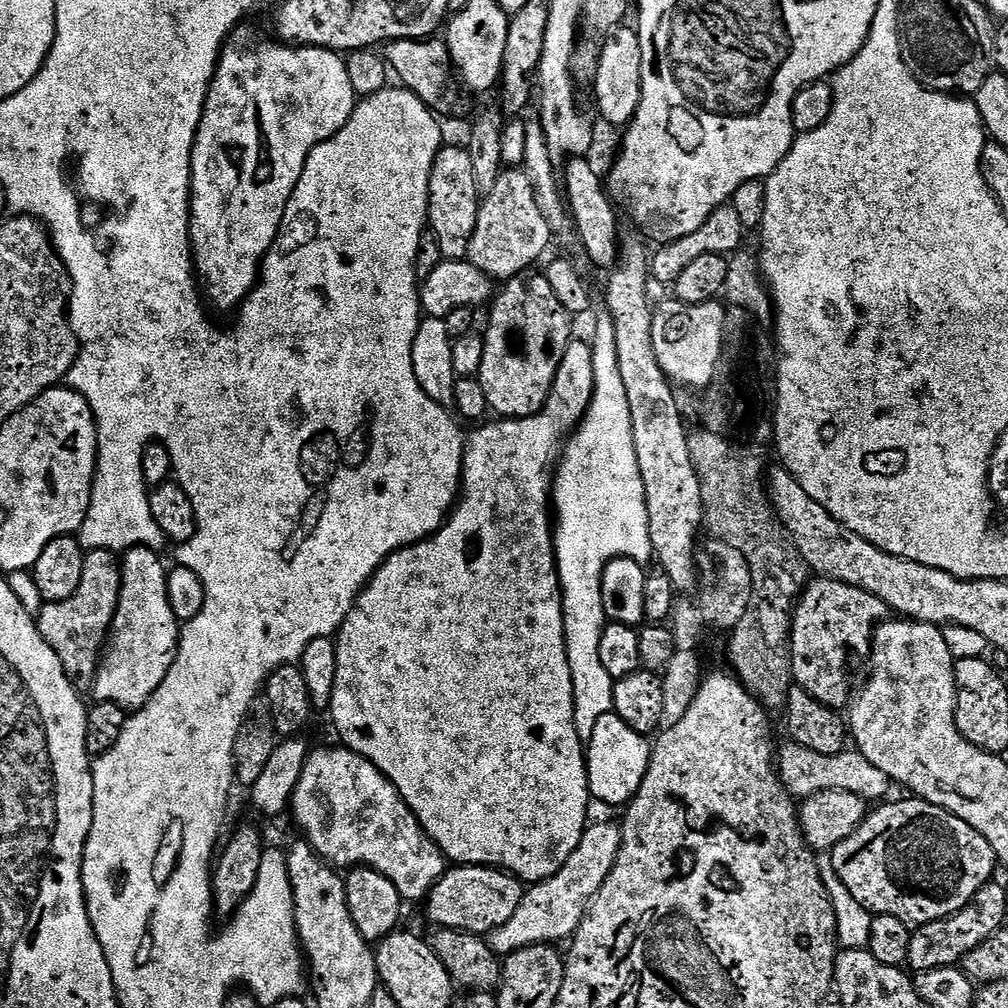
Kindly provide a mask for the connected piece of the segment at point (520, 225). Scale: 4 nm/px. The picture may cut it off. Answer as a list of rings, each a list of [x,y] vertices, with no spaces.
[[[509,167],[507,170],[501,171],[490,195],[480,201],[478,222],[474,226],[467,259],[475,268],[482,270],[486,275],[504,282],[509,278],[516,278],[527,273],[531,269],[528,267],[547,250],[551,240],[554,240],[554,233],[538,208],[535,188],[531,184],[530,178],[519,167]]]

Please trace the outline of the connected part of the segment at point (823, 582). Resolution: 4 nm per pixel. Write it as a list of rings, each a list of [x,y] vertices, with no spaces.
[[[829,576],[809,579],[792,613],[790,663],[793,681],[826,707],[847,709],[854,692],[848,681],[848,663],[852,656],[871,657],[872,637],[889,616],[890,609],[882,598],[858,586],[832,580]]]

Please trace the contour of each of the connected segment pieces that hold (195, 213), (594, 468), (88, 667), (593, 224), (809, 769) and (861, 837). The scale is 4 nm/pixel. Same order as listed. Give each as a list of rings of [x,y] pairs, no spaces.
[[[245,26],[233,31],[230,40],[225,43],[214,69],[212,83],[208,86],[208,97],[204,99],[204,113],[196,131],[196,141],[192,147],[192,202],[190,205],[190,231],[192,233],[192,258],[194,267],[206,289],[209,301],[213,300],[220,308],[239,309],[248,297],[249,292],[256,287],[256,282],[264,263],[264,256],[280,233],[280,223],[292,192],[296,189],[298,178],[302,178],[302,170],[306,166],[308,156],[324,140],[330,139],[351,118],[358,103],[354,86],[350,86],[350,74],[346,74],[345,57],[341,53],[333,52],[331,48],[310,48],[307,46],[293,46],[283,42],[276,44],[259,44],[252,40],[252,32]]]
[[[607,310],[596,316],[596,329],[590,339],[592,365],[594,366],[594,390],[592,405],[584,414],[578,427],[567,437],[562,448],[558,467],[554,472],[552,504],[554,505],[554,543],[556,545],[556,569],[560,575],[560,595],[564,598],[564,641],[570,662],[570,674],[574,682],[574,722],[581,740],[588,742],[595,723],[603,715],[612,712],[612,676],[606,674],[606,666],[598,658],[598,642],[602,642],[602,630],[606,623],[602,606],[600,579],[604,567],[617,556],[625,556],[647,565],[654,553],[650,542],[650,526],[646,510],[646,494],[642,486],[642,474],[638,470],[638,458],[632,441],[630,402],[626,398],[626,386],[622,386],[622,374],[618,374],[618,356],[614,338],[614,322]]]
[[[94,548],[84,557],[82,582],[78,582],[78,590],[74,590],[74,594],[70,594],[70,598],[62,602],[45,603],[35,617],[36,629],[42,634],[50,650],[58,654],[64,673],[77,689],[91,689],[92,682],[96,679],[100,657],[112,630],[119,593],[120,560],[117,553],[108,552],[104,548]]]
[[[573,158],[563,165],[562,188],[566,193],[566,204],[570,209],[570,220],[574,232],[580,235],[580,244],[588,255],[588,260],[596,268],[611,270],[616,267],[620,258],[622,231],[616,226],[616,212],[613,201],[606,191],[602,176],[592,169],[591,159]]]
[[[795,742],[787,743],[781,748],[779,745],[774,763],[780,781],[793,797],[807,798],[818,792],[838,790],[846,794],[858,794],[866,802],[880,802],[887,797],[884,795],[894,788],[893,781],[889,780],[886,774],[882,774],[878,766],[871,764],[859,750],[845,750],[838,754],[814,754],[814,750],[806,750],[806,746]]]
[[[908,798],[912,800],[896,800],[893,804],[889,802],[881,803],[879,806],[865,815],[864,821],[860,823],[852,833],[842,842],[838,842],[836,847],[831,849],[832,868],[836,871],[835,879],[842,885],[846,886],[850,894],[872,914],[878,916],[893,916],[898,918],[903,924],[909,926],[919,926],[929,924],[935,920],[944,920],[947,916],[955,916],[957,912],[961,912],[967,904],[978,894],[978,890],[982,890],[984,885],[993,879],[992,871],[998,868],[998,861],[994,850],[990,846],[990,842],[986,842],[986,838],[982,838],[982,834],[978,834],[978,830],[974,830],[974,826],[967,824],[962,818],[958,818],[953,812],[948,812],[944,808],[934,806],[928,800],[919,798]]]

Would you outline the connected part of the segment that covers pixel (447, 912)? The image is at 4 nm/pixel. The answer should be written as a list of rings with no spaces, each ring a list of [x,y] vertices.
[[[452,866],[428,891],[428,920],[437,924],[435,927],[440,930],[452,928],[456,932],[490,934],[510,922],[510,918],[514,918],[514,910],[518,910],[525,891],[525,885],[521,881],[501,869]]]

